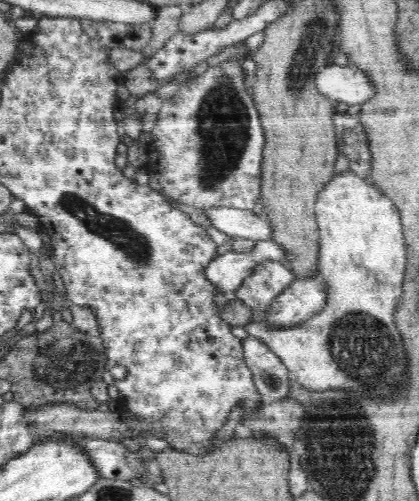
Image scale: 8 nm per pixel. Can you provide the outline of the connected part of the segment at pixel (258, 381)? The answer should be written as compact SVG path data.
M250 335L242 345L246 365L251 369L254 385L263 399L288 397L293 377L283 361L264 342Z

